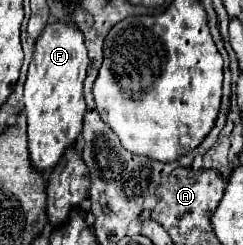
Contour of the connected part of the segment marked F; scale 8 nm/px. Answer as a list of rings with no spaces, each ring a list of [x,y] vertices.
[[[48,23],[40,33],[34,57],[24,83],[24,111],[28,117],[28,151],[30,163],[36,171],[52,171],[62,153],[72,147],[82,131],[82,117],[86,111],[82,85],[88,69],[88,51],[82,31],[74,25]]]

